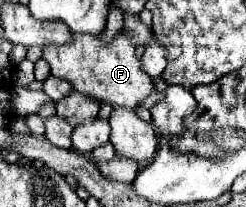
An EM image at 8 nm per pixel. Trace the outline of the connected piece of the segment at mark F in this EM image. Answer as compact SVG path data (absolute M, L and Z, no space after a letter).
M123 29L109 43L103 41L103 35L73 35L73 43L43 47L43 59L51 67L51 75L63 77L71 81L73 89L93 95L93 99L107 101L113 107L129 107L135 109L147 95L155 93L151 85L151 77L141 71L141 63L135 55L135 45L131 43L131 35Z

